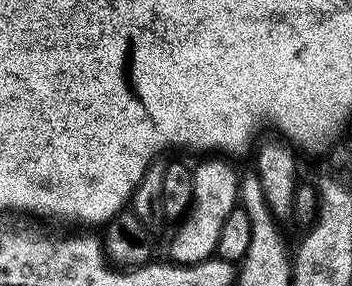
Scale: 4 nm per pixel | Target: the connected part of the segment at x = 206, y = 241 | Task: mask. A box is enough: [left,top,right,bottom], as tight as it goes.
[168,155,239,265]

